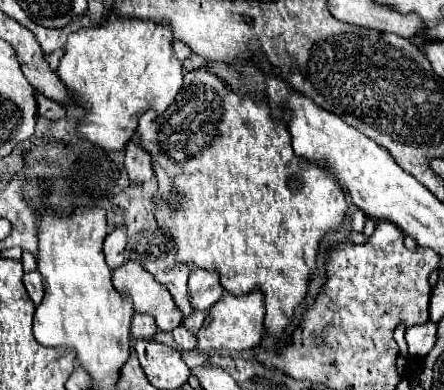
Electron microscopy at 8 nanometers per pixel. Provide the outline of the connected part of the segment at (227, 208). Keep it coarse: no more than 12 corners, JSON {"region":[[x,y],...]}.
{"region":[[205,68],[139,120],[177,264],[279,338],[347,202]]}

